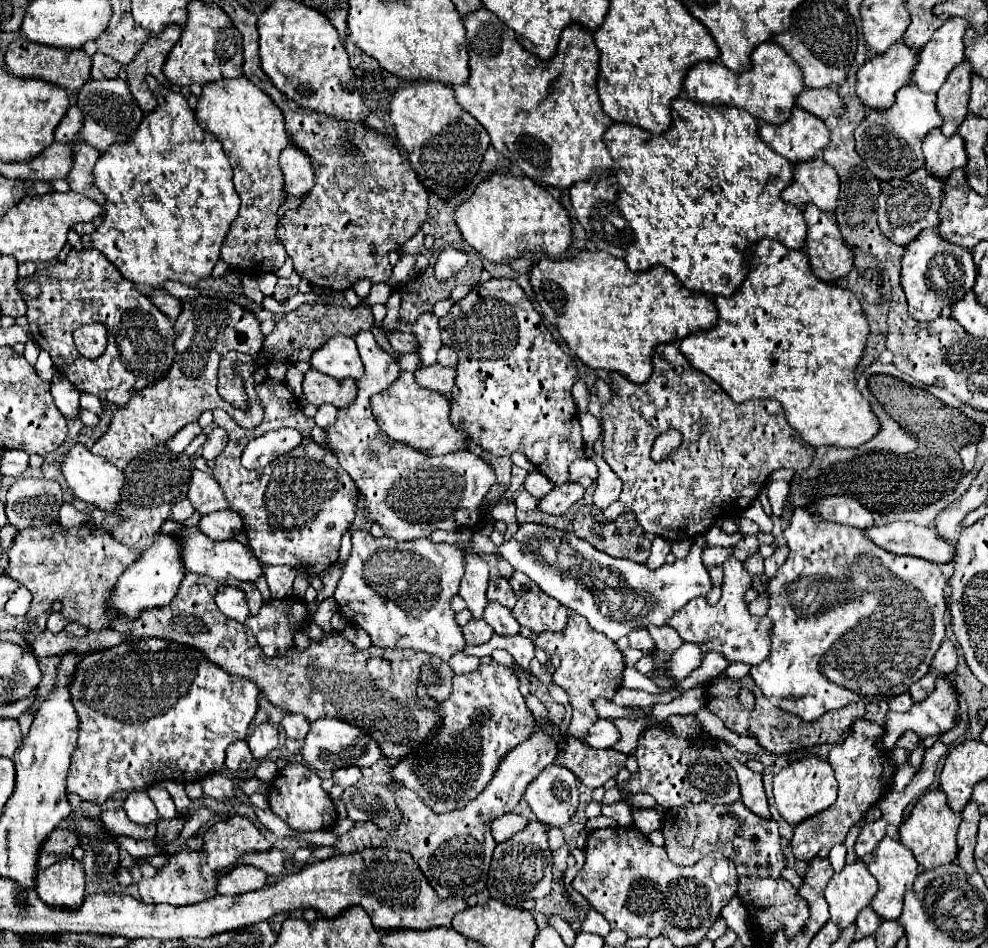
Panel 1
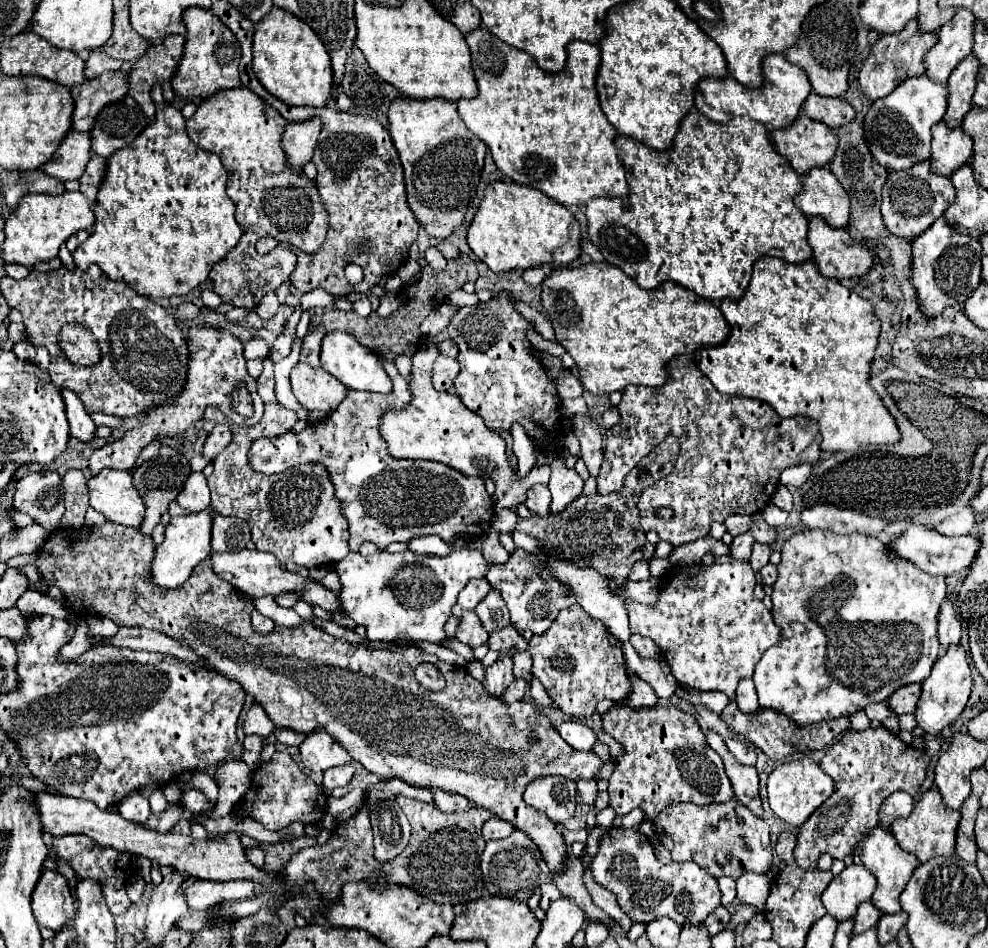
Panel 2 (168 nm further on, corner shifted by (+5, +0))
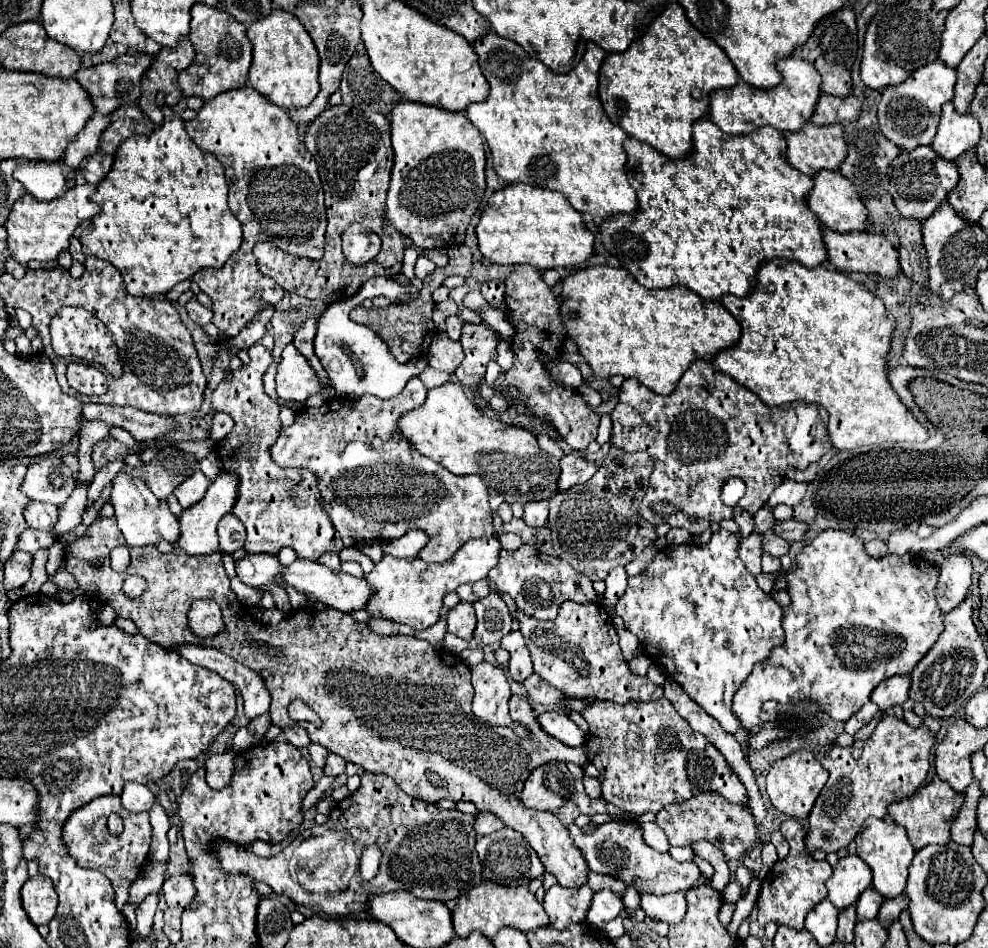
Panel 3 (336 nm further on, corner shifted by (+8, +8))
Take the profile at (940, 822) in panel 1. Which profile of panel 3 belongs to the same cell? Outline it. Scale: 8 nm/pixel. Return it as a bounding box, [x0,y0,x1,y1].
[888,778,964,850]

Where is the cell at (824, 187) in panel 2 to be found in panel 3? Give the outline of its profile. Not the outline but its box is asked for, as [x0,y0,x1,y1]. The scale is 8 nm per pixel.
[808,170,868,232]

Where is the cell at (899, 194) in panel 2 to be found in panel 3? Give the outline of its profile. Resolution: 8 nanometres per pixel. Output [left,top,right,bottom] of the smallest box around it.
[890,146,958,218]

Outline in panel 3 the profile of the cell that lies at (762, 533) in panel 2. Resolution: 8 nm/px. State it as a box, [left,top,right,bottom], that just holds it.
[774,520,808,542]

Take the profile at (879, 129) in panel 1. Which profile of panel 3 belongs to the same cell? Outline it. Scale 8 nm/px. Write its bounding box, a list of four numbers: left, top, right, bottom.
[878,60,956,150]

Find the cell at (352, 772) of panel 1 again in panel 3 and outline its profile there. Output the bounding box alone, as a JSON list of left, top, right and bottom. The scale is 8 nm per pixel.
[324,752,346,776]

